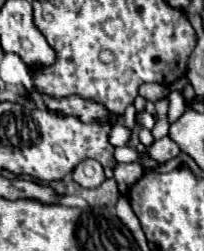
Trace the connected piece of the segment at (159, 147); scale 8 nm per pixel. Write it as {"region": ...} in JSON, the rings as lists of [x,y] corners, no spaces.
{"region":[[[163,136],[161,140],[157,140],[157,142],[149,148],[151,158],[155,158],[157,162],[169,162],[169,160],[175,158],[179,152],[181,152],[179,146],[177,146],[169,136]]]}

